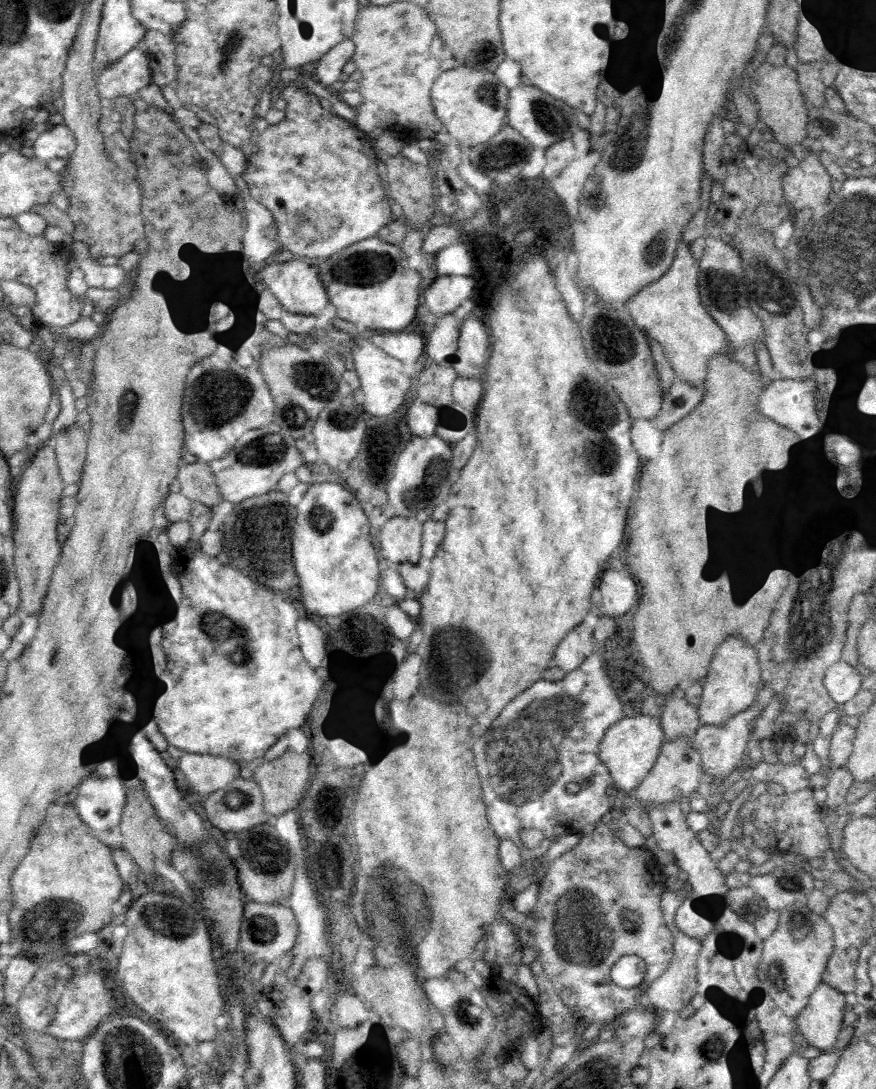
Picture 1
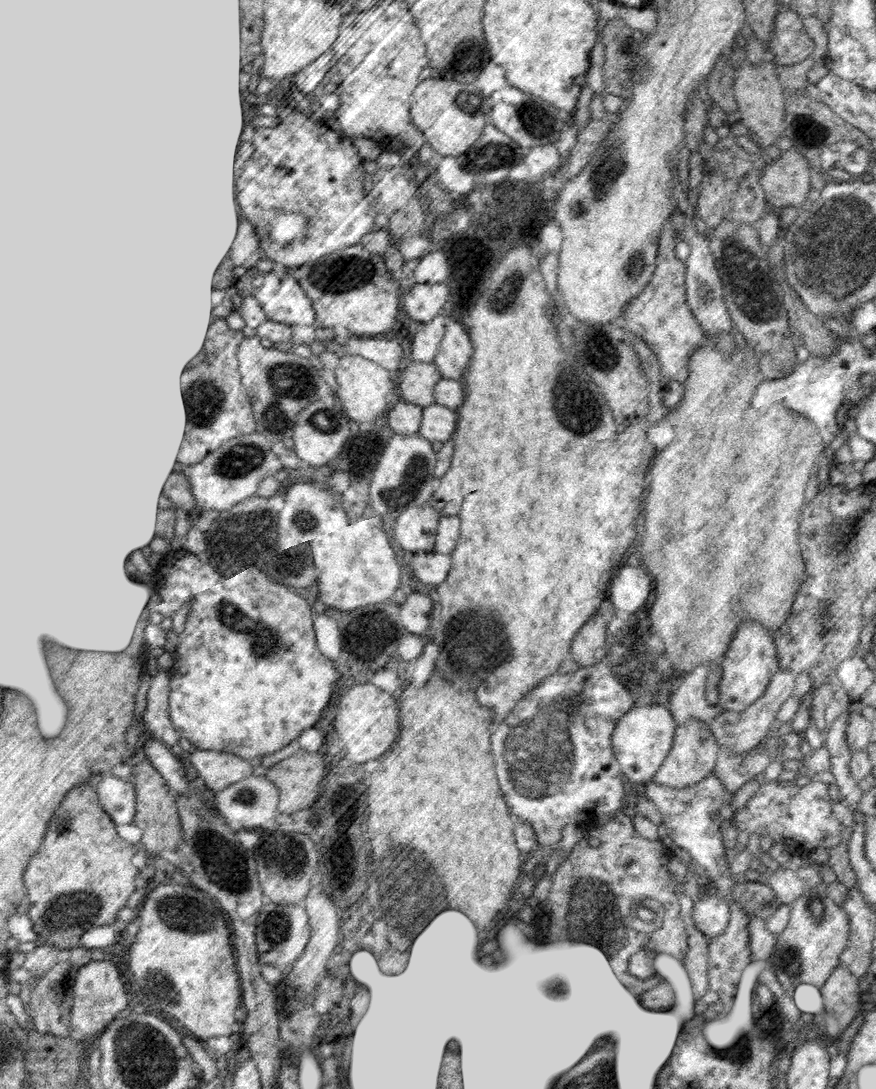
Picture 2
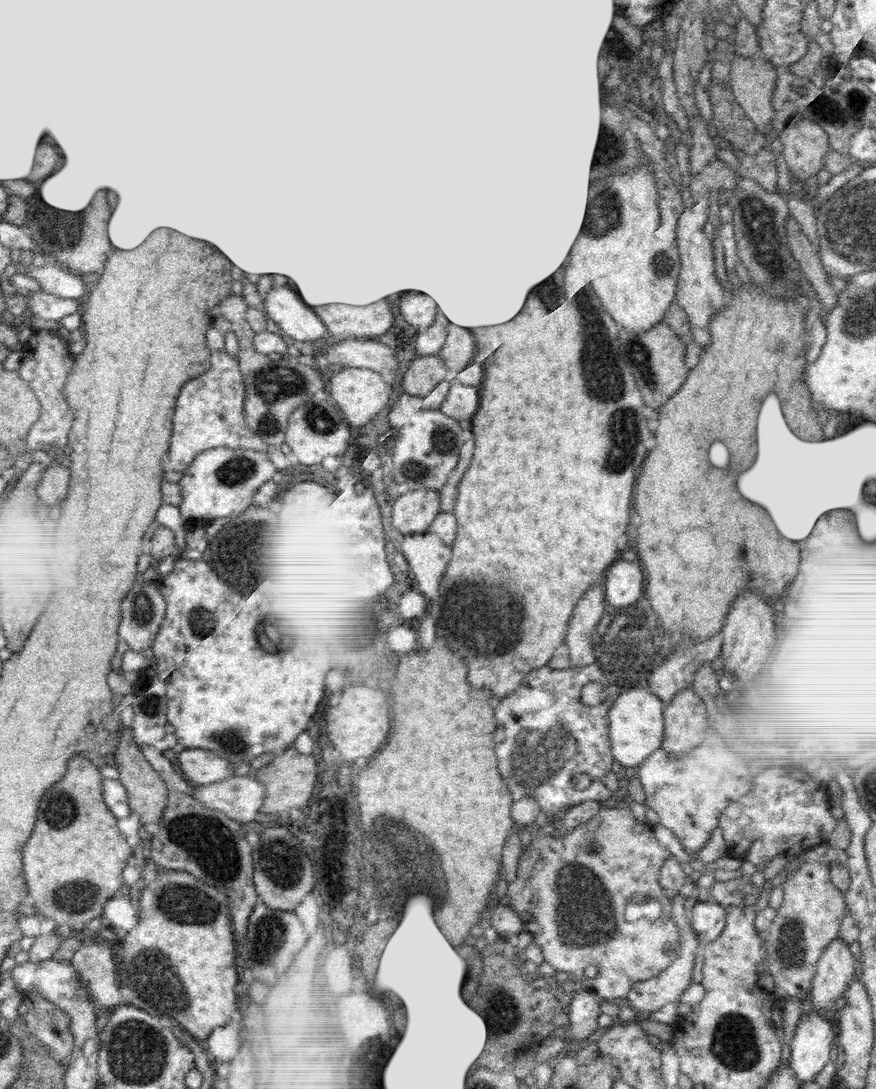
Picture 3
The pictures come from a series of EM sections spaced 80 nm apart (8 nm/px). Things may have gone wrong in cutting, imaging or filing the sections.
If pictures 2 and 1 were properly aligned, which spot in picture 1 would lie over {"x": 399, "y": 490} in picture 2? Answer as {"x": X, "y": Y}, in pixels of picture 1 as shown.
{"x": 415, "y": 485}

